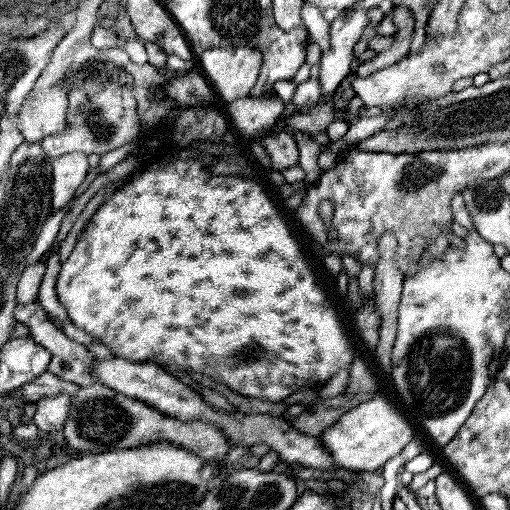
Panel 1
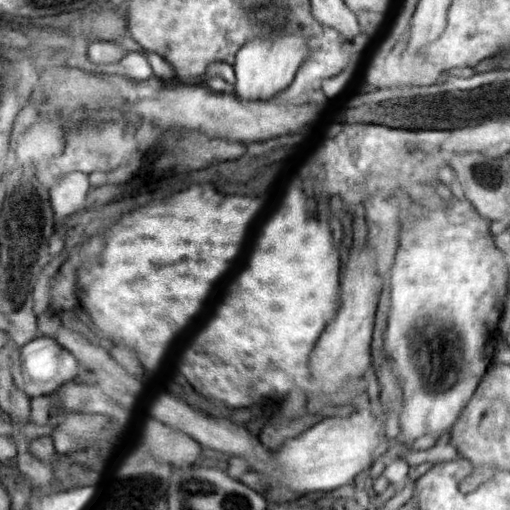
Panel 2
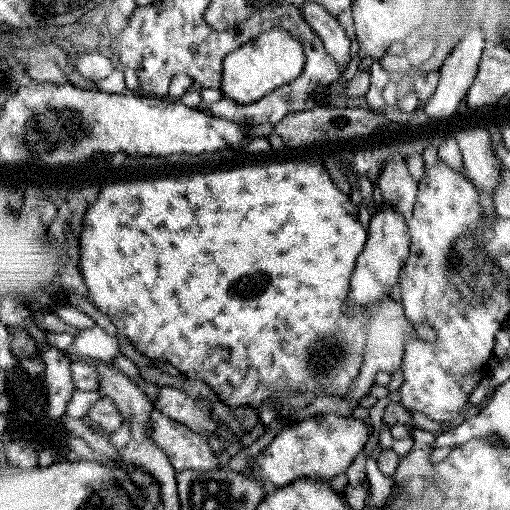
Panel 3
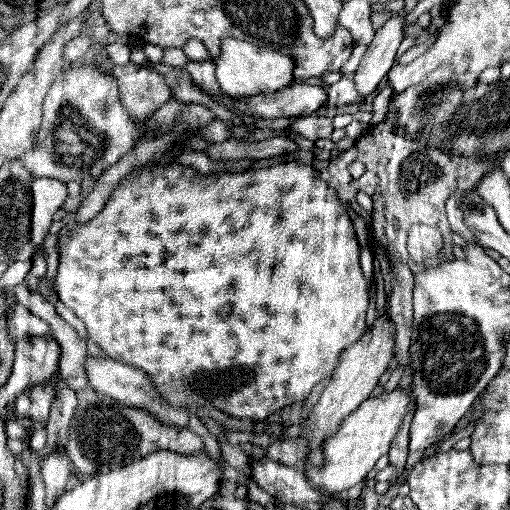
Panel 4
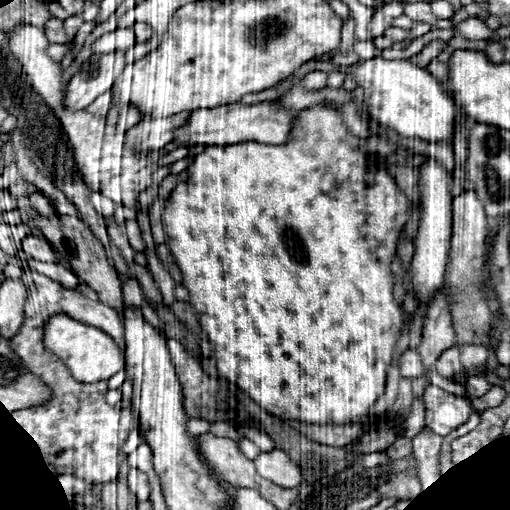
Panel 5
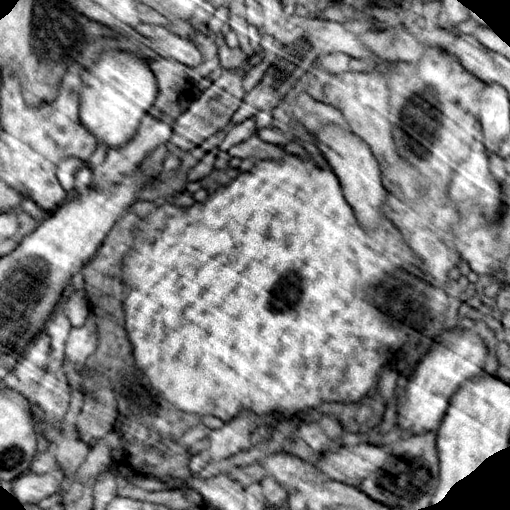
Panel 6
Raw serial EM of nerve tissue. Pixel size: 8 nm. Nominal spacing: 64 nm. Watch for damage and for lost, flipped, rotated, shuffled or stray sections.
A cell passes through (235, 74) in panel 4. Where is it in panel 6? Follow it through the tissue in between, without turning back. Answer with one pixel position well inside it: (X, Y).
(121, 91)

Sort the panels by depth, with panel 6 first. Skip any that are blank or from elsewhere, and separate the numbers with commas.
6, 3, 5, 2, 1, 4

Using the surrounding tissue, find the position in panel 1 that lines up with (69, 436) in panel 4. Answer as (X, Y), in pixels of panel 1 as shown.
(60, 418)

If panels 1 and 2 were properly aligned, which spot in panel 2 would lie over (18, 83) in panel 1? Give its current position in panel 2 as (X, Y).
(10, 98)

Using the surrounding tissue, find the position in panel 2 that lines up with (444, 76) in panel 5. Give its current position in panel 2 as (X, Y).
(322, 502)

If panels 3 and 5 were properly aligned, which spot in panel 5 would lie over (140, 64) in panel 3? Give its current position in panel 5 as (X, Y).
(114, 444)

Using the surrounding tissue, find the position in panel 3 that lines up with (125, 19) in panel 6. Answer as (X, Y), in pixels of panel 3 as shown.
(323, 4)

